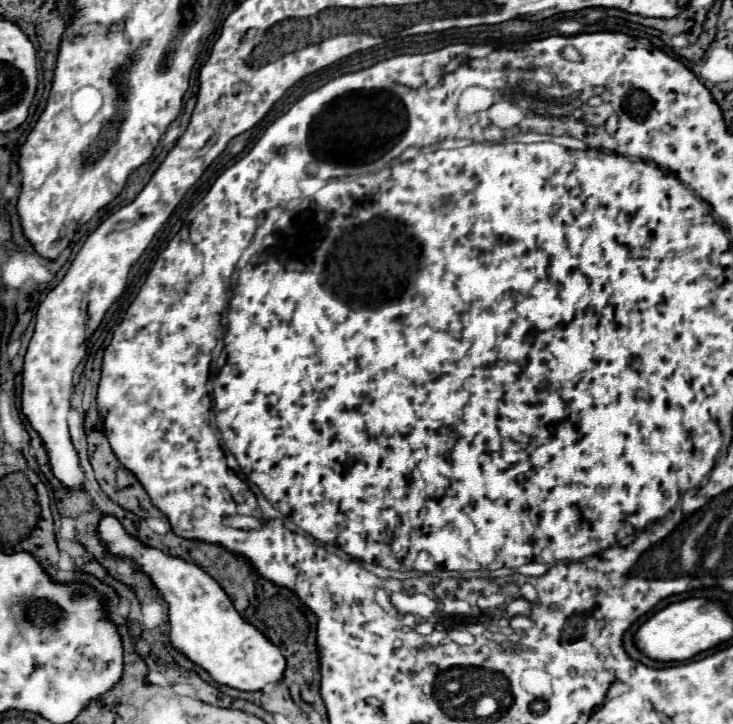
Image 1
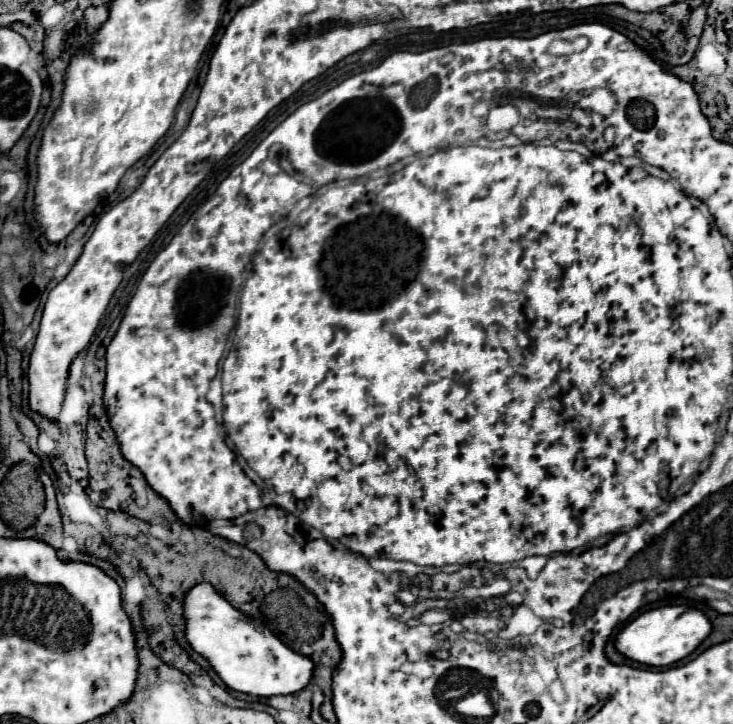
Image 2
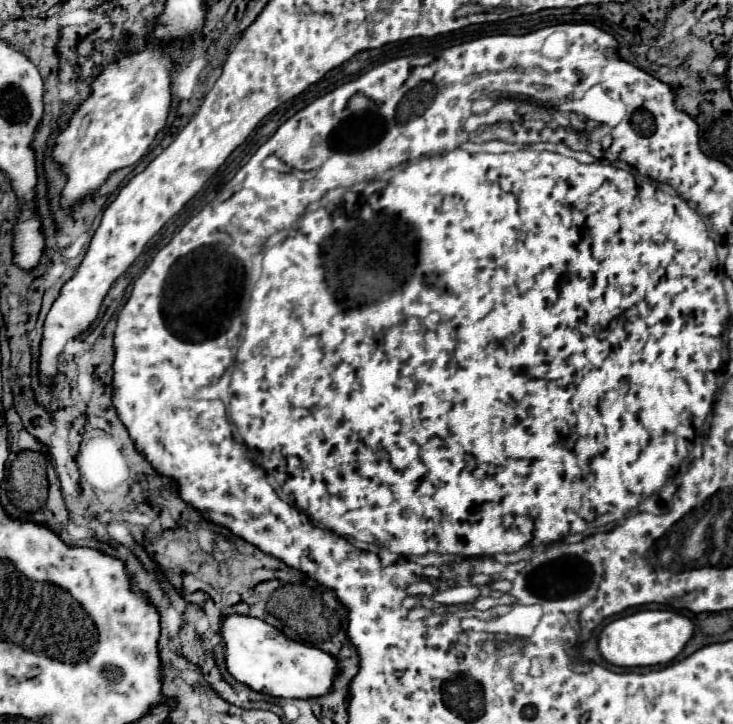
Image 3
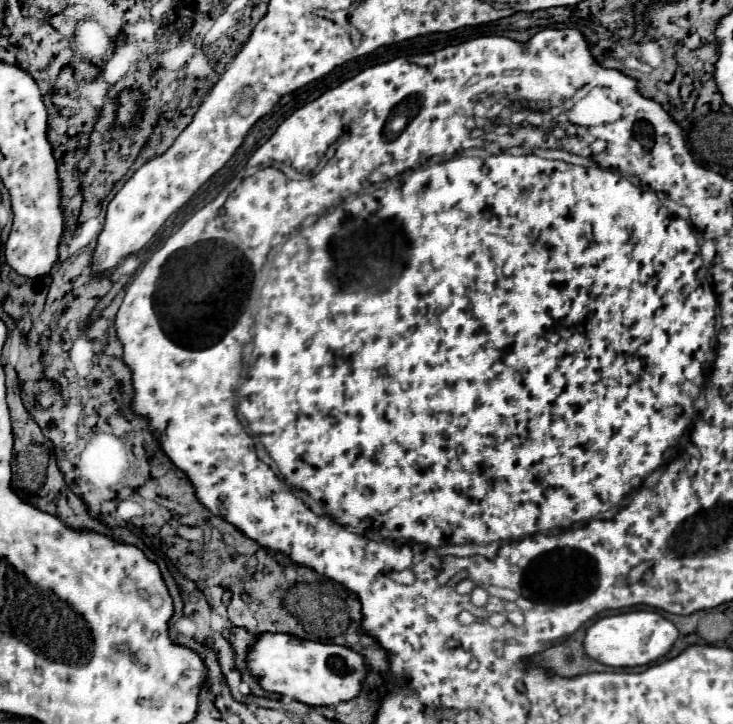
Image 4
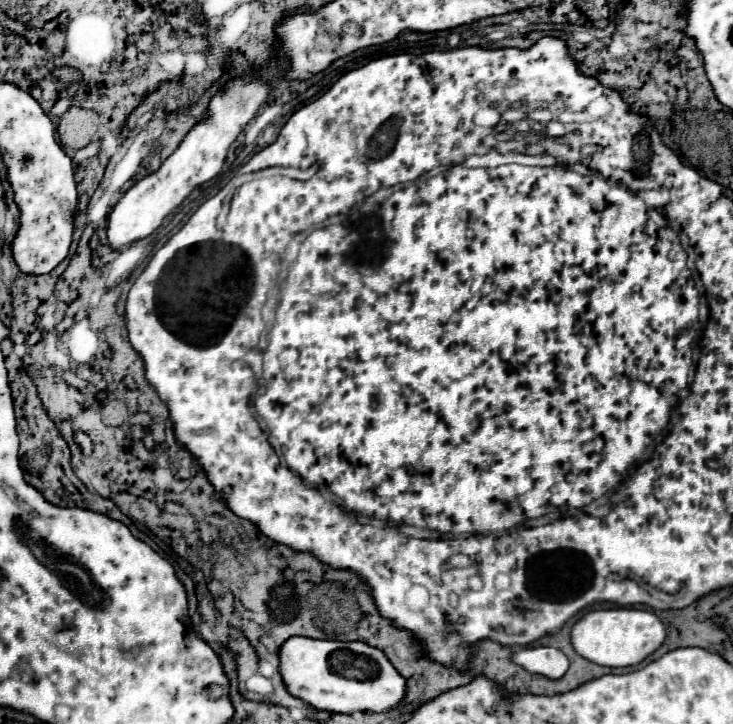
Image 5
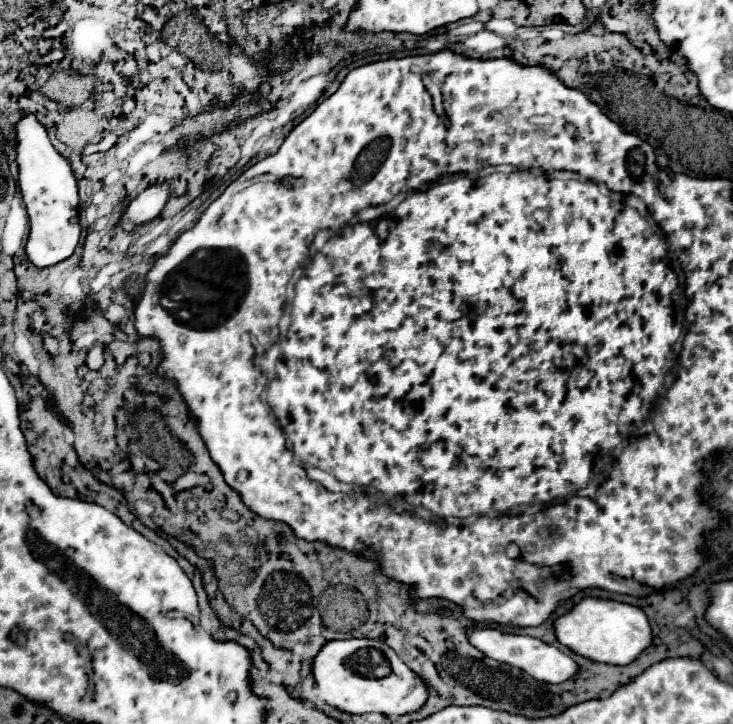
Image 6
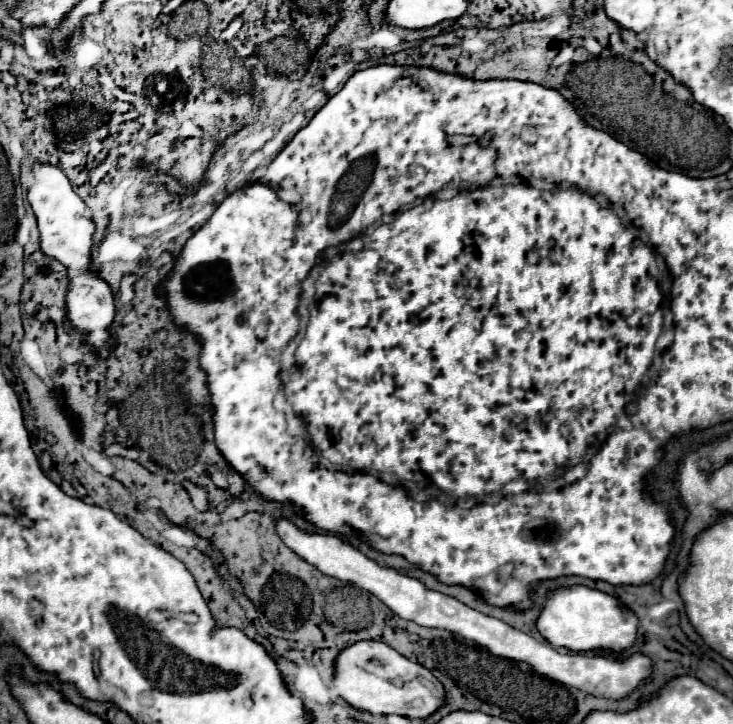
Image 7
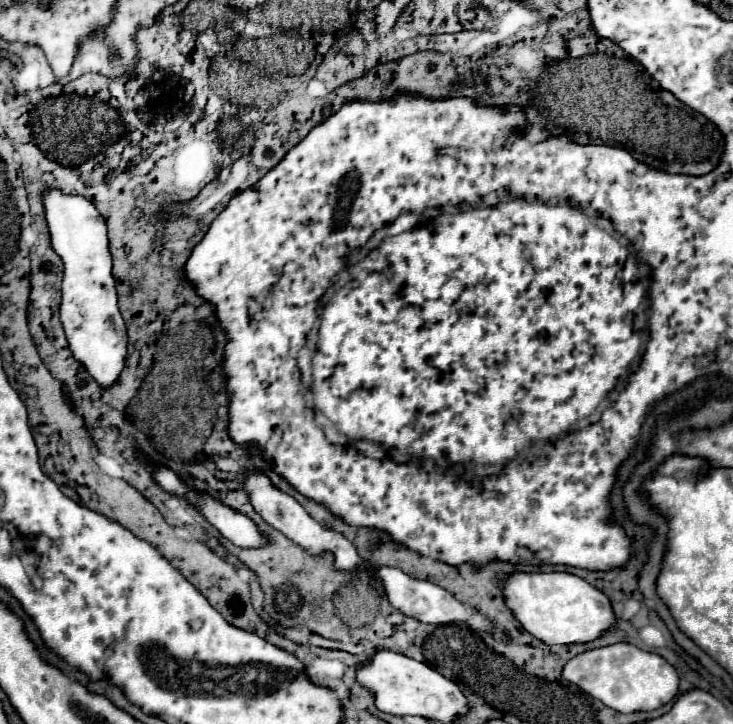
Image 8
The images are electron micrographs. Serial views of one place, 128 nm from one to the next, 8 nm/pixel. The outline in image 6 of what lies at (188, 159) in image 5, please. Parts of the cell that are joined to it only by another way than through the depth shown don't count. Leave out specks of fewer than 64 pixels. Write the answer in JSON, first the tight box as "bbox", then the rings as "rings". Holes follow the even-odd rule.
{"bbox":[122,182,170,224],"rings":[[[166,182],[144,190],[140,196],[136,196],[128,204],[128,208],[122,216],[122,224],[128,224],[128,222],[130,224],[144,224],[144,222],[154,220],[160,214],[160,210],[164,208],[168,196],[170,196],[170,190],[168,190]]]}

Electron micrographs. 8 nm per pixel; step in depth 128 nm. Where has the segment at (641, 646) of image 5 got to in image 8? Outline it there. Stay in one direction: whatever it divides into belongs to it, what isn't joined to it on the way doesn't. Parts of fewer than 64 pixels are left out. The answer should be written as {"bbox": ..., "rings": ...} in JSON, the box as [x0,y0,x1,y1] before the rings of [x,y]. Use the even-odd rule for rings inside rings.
{"bbox":[500,572,614,644],"rings":[[[512,572],[500,580],[500,590],[512,616],[544,644],[590,642],[614,624],[610,600],[592,584],[568,572]]]}

